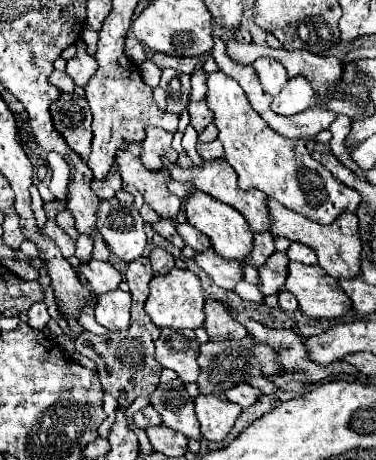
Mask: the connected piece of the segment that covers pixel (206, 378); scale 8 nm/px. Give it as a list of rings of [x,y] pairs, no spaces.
[[[248,333],[244,339],[224,339],[224,341],[206,341],[198,351],[200,377],[198,387],[202,395],[220,395],[240,383],[248,383],[252,377],[268,377],[284,373],[284,367],[276,363],[276,353],[280,349],[270,347],[268,343],[258,343]]]

